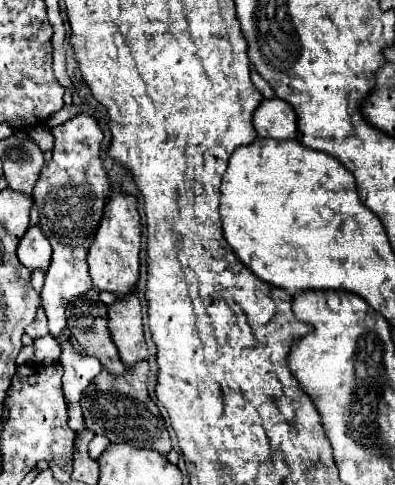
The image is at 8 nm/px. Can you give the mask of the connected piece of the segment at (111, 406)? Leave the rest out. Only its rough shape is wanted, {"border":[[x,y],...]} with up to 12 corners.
{"border":[[147,361],[103,369],[81,397],[87,429],[167,455]]}

